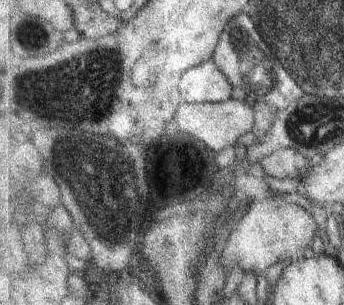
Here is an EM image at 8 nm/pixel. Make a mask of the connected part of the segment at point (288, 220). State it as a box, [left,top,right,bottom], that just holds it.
[221,198,320,277]

